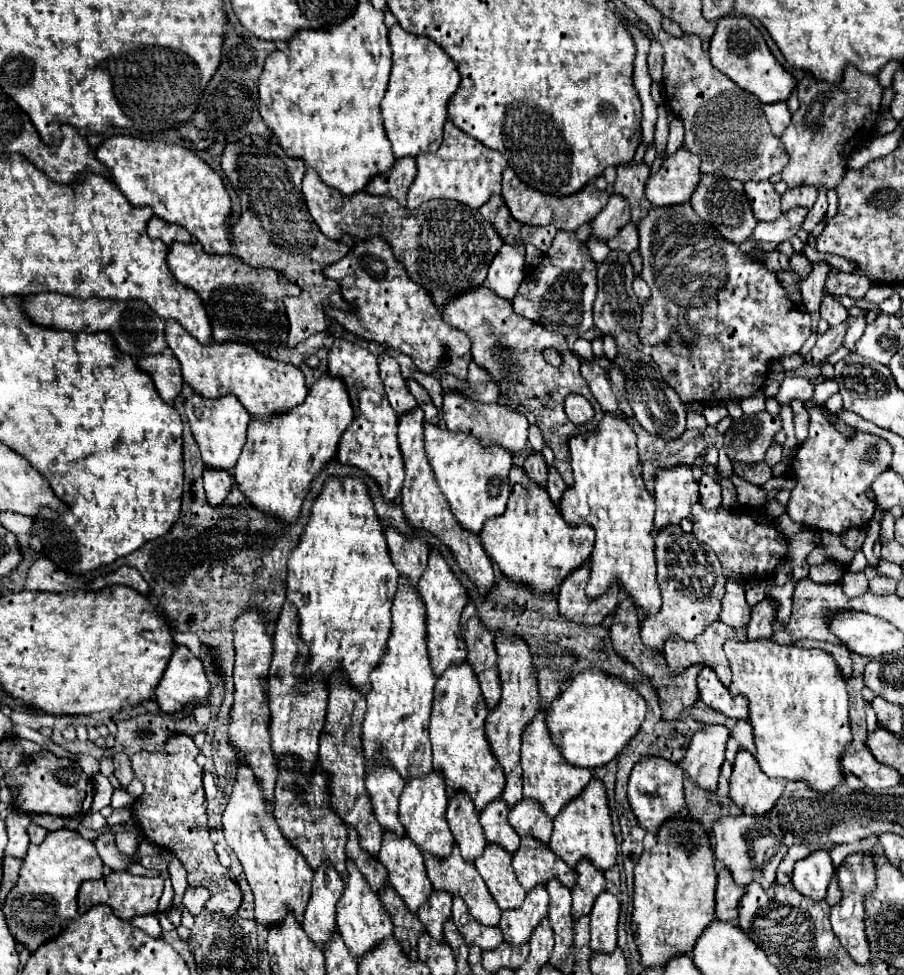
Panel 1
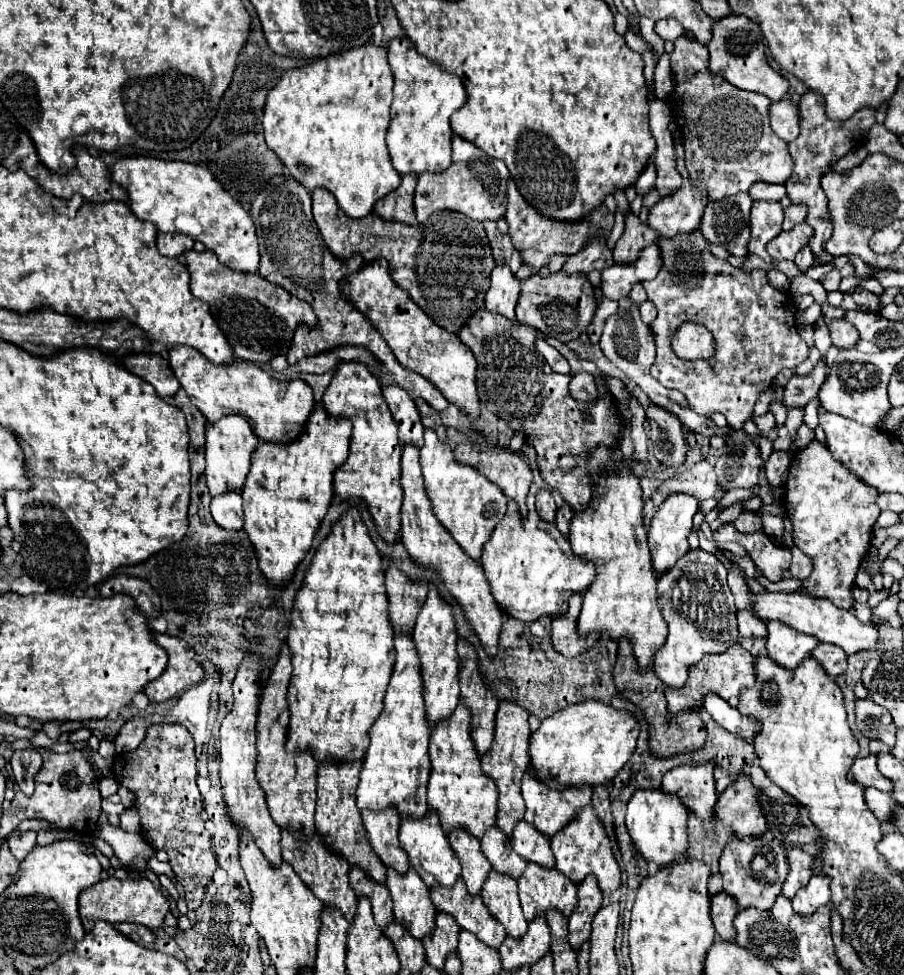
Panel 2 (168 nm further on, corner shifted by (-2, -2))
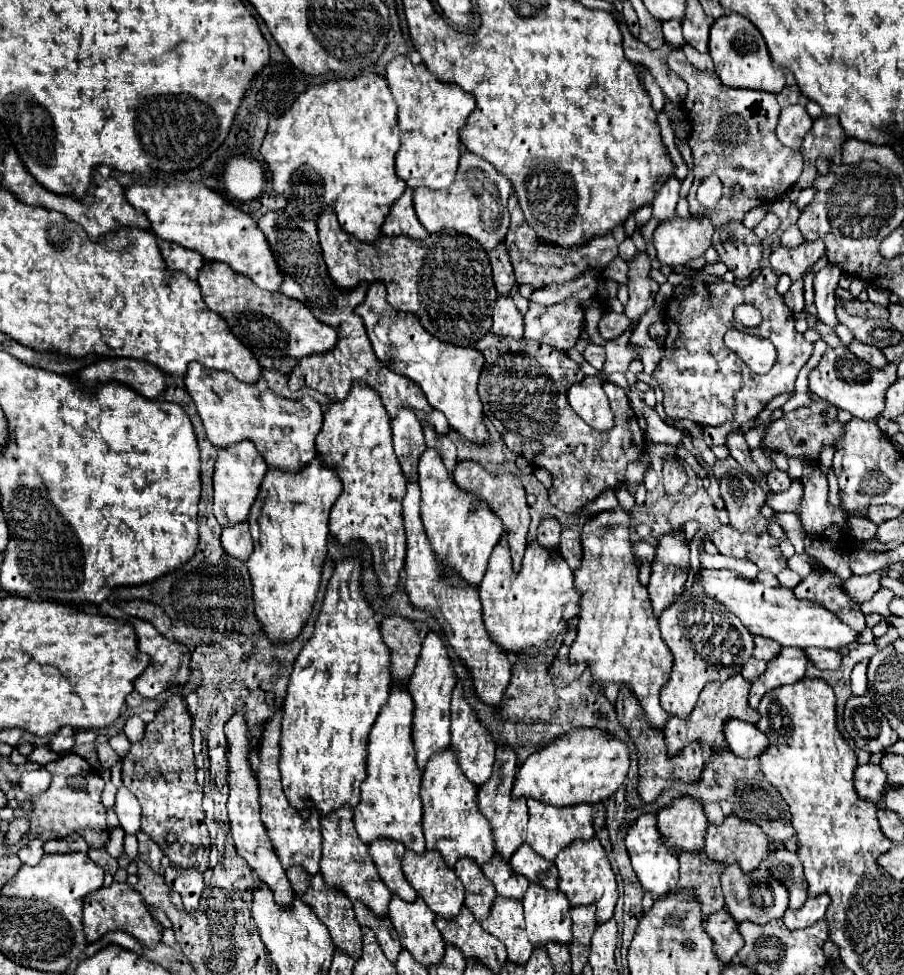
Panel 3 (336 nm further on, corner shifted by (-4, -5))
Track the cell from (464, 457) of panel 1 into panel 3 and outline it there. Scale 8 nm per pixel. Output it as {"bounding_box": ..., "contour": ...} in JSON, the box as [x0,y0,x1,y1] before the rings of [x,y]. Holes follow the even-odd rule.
{"bounding_box":[418,449,504,585],"contour":[[[426,449],[422,453],[418,485],[422,489],[422,523],[438,561],[446,569],[454,569],[470,585],[478,585],[484,577],[488,557],[504,533],[504,523],[492,513],[492,507],[486,501],[480,501],[474,493],[464,491],[454,483],[436,449]]]}

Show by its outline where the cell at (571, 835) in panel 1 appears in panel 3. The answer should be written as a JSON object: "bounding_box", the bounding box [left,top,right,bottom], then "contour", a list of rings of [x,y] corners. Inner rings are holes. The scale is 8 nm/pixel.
{"bounding_box":[554,837,618,923],"contour":[[[592,837],[588,841],[574,841],[574,843],[566,845],[556,855],[554,863],[558,867],[558,889],[562,889],[562,893],[568,895],[572,907],[596,903],[598,923],[612,917],[614,905],[618,899],[618,883],[616,883],[614,871],[610,867],[608,855],[596,837]]]}

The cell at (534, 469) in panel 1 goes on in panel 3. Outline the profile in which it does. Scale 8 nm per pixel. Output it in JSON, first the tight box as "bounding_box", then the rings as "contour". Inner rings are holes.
{"bounding_box":[536,515,562,549],"contour":[[[544,515],[540,525],[538,525],[538,535],[536,541],[548,549],[558,549],[560,543],[560,533],[562,533],[562,525],[554,515]]]}

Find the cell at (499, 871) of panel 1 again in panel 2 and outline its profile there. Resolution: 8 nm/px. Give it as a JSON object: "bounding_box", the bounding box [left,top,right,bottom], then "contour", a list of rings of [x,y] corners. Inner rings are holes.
{"bounding_box":[482,870,528,938],"contour":[[[492,870],[482,888],[482,902],[488,912],[506,928],[510,938],[520,938],[528,930],[528,922],[524,920],[520,902],[518,902],[518,886],[516,880]]]}

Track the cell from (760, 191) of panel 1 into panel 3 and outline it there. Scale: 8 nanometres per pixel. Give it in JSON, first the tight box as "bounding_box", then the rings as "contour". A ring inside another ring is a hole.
{"bounding_box":[754,213,780,241],"contour":[[[768,213],[768,215],[754,227],[754,233],[756,233],[756,237],[758,237],[760,241],[764,241],[764,239],[770,239],[770,237],[778,231],[778,227],[780,227],[780,219],[778,219],[774,213]]]}

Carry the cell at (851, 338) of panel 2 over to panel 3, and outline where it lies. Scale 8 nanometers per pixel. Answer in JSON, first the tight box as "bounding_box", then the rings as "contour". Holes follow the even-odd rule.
{"bounding_box":[848,339,888,369],"contour":[[[852,339],[852,343],[848,345],[848,349],[850,349],[858,359],[870,363],[872,367],[878,367],[878,369],[880,369],[880,367],[884,367],[884,365],[888,363],[886,357],[882,355],[882,351],[876,349],[874,345],[866,345],[866,343],[862,343],[862,341]]]}

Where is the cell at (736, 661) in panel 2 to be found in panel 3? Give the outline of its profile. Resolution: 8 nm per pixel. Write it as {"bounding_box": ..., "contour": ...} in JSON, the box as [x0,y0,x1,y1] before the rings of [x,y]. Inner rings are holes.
{"bounding_box":[664,673,758,757],"contour":[[[736,673],[728,681],[712,681],[712,683],[708,683],[702,689],[702,693],[698,697],[698,703],[696,703],[696,707],[692,709],[692,713],[688,717],[672,715],[668,719],[666,729],[664,729],[664,737],[666,737],[666,743],[668,743],[668,755],[672,757],[674,753],[678,753],[684,745],[688,745],[692,741],[708,743],[710,747],[720,747],[724,743],[722,723],[726,719],[730,719],[730,717],[744,719],[748,723],[756,723],[758,721],[758,713],[748,705],[750,687],[752,687],[752,681],[744,679],[740,673]]]}

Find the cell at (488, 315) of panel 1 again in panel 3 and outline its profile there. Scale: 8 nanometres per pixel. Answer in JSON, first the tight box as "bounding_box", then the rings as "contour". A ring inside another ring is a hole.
{"bounding_box":[476,333,646,515],"contour":[[[486,333],[476,347],[486,361],[478,383],[484,415],[494,423],[512,451],[522,455],[530,465],[550,471],[550,503],[568,515],[578,515],[580,509],[592,503],[606,487],[618,487],[624,483],[626,465],[640,459],[646,445],[644,433],[636,423],[636,415],[630,409],[622,387],[610,381],[604,383],[614,413],[614,427],[608,431],[596,431],[568,405],[568,387],[580,381],[584,373],[564,351],[532,339],[512,339],[494,333]],[[538,431],[544,435],[538,435]]]}

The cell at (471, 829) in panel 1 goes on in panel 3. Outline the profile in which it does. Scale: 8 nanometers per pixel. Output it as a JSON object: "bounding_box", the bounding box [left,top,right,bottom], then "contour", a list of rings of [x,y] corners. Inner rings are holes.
{"bounding_box":[454,857,496,921],"contour":[[[460,857],[458,863],[454,865],[454,871],[466,887],[464,905],[472,911],[472,915],[478,921],[482,921],[488,915],[492,901],[496,897],[492,881],[488,881],[488,877],[484,877],[480,865],[476,861],[472,861],[470,857]]]}

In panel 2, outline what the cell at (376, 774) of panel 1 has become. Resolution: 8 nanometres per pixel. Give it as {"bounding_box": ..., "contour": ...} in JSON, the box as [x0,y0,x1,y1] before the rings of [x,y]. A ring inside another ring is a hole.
{"bounding_box":[362,808,408,874],"contour":[[[386,808],[382,812],[362,810],[364,830],[368,834],[368,842],[376,856],[384,862],[386,868],[394,868],[398,874],[408,872],[406,852],[398,844],[398,828],[400,818],[394,808]]]}

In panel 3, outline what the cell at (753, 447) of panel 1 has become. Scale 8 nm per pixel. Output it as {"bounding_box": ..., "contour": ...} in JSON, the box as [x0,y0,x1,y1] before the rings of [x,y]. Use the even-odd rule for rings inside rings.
{"bounding_box":[720,473,766,533],"contour":[[[746,473],[724,475],[720,481],[720,493],[726,503],[730,525],[740,533],[766,531],[766,519],[760,513],[764,505],[764,489]]]}

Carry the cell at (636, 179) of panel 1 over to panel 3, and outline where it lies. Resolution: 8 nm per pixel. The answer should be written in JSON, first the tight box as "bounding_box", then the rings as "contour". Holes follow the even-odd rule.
{"bounding_box":[624,253,658,321],"contour":[[[636,253],[636,257],[628,263],[628,303],[624,313],[628,315],[630,321],[638,321],[640,315],[654,305],[656,293],[658,293],[658,283],[650,277],[650,259],[648,253]]]}

